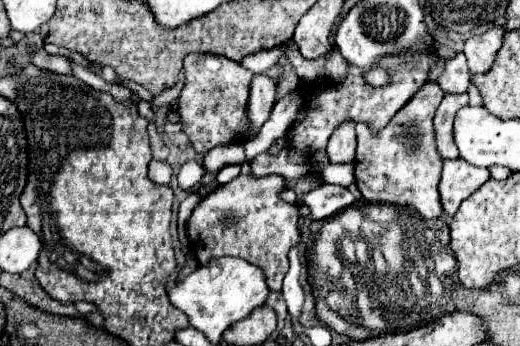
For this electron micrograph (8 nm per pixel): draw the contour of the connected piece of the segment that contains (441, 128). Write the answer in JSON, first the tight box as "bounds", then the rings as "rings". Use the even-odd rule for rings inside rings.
{"bounds":[435,92,469,158],"rings":[[[467,92],[463,94],[445,94],[441,106],[437,108],[435,114],[435,142],[437,142],[437,152],[447,158],[457,158],[459,150],[453,140],[453,118],[459,108],[469,104]]]}

